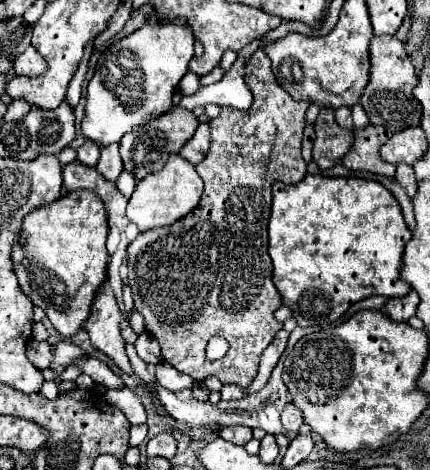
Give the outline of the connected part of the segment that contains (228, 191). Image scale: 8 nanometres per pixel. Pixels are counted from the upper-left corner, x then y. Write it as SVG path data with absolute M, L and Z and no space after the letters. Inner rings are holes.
M259 48L251 60L245 66L245 82L249 86L249 90L253 92L253 104L249 110L241 112L241 110L233 110L223 106L221 114L217 118L211 120L211 148L207 152L207 156L197 164L197 172L205 182L205 192L201 196L201 202L197 206L197 210L191 210L187 216L183 216L181 220L177 220L173 226L165 226L165 228L155 228L155 230L147 230L141 232L127 248L127 258L129 258L129 286L133 290L133 300L135 300L135 308L143 314L145 318L145 328L147 332L159 342L161 346L161 356L165 362L169 362L173 368L181 370L183 374L191 376L195 382L205 380L207 376L217 376L223 384L237 384L241 388L247 388L259 368L259 358L263 354L263 350L271 344L271 340L275 338L275 334L281 330L281 322L275 320L273 312L281 306L281 298L277 288L273 286L271 280L271 258L267 254L267 222L271 216L271 186L275 180L281 182L301 182L307 174L307 162L301 158L301 140L303 140L303 128L305 128L305 114L311 102L299 102L293 100L277 82L275 82L275 74L271 72L271 60L269 56ZM213 336L221 336L227 340L229 350L223 358L219 360L207 360L205 356L205 346L209 342L209 338Z

